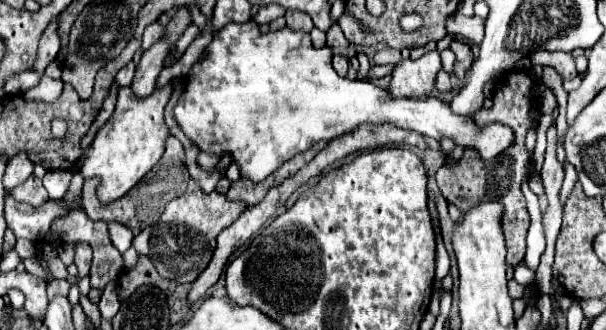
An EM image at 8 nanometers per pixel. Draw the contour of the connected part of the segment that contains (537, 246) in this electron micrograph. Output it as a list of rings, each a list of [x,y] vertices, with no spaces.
[[[527,177],[523,180],[523,186],[521,187],[530,216],[530,226],[526,236],[527,250],[524,261],[529,269],[535,271],[539,266],[541,255],[545,250],[546,241],[542,224],[543,218],[539,205],[537,204],[538,200],[529,188],[528,182],[529,178]]]

